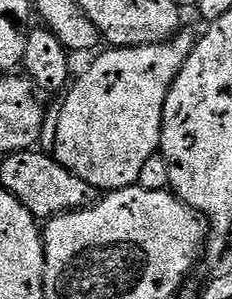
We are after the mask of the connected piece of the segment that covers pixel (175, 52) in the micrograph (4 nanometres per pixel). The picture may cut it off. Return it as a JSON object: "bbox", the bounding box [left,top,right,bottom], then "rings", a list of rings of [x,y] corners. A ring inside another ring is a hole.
{"bbox":[52,30,195,193],"rings":[[[182,30],[161,44],[139,44],[136,48],[114,46],[109,49],[111,52],[96,57],[94,65],[78,81],[74,80],[72,87],[65,93],[66,101],[58,116],[58,141],[52,150],[55,160],[103,193],[135,187],[140,172],[144,170],[144,162],[148,162],[148,158],[159,151],[162,143],[162,115],[169,90],[186,65],[195,43],[195,33]]]}

